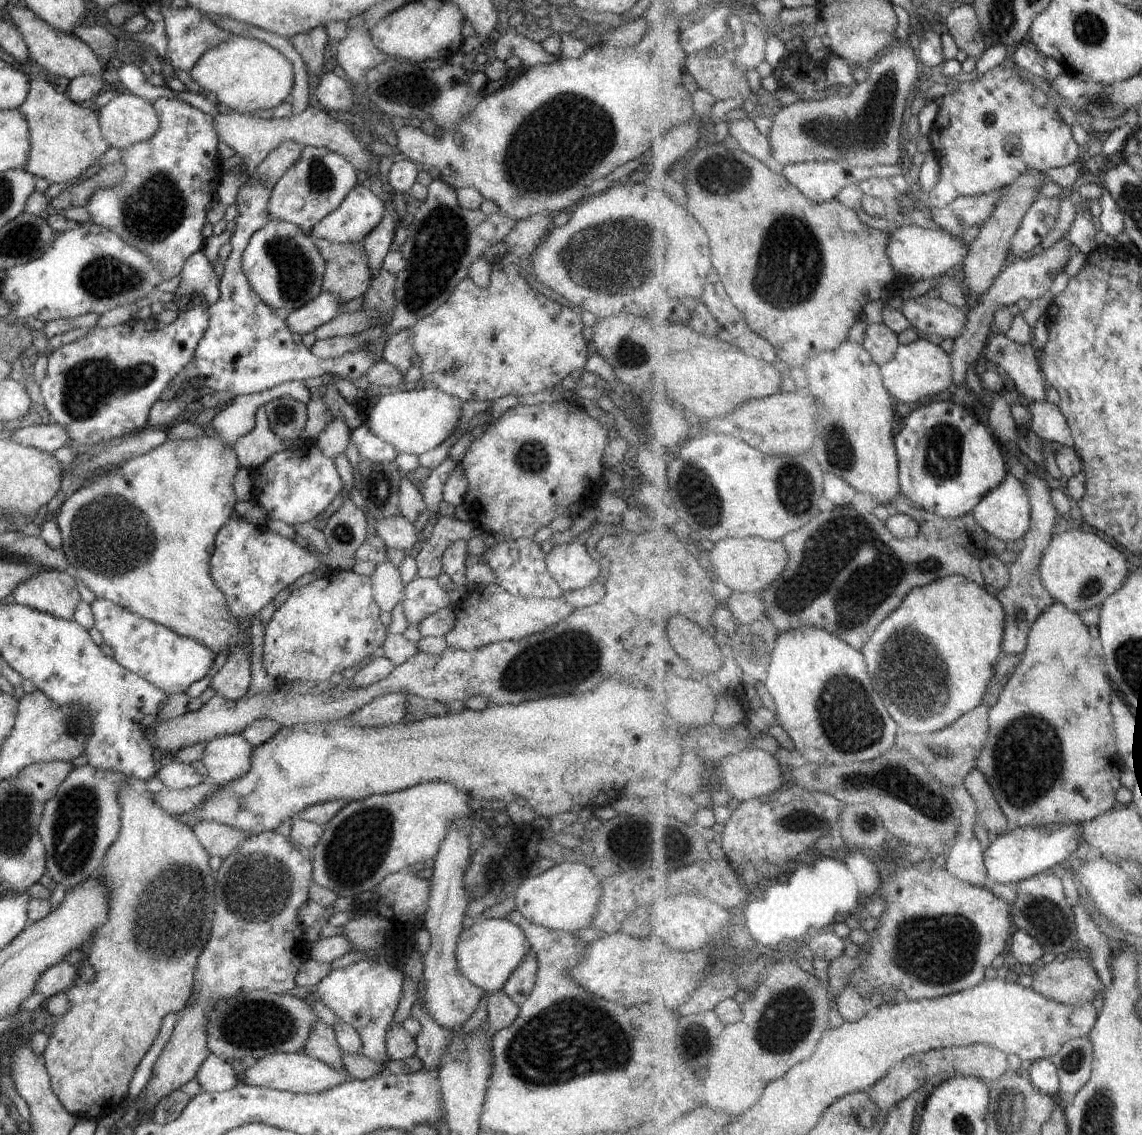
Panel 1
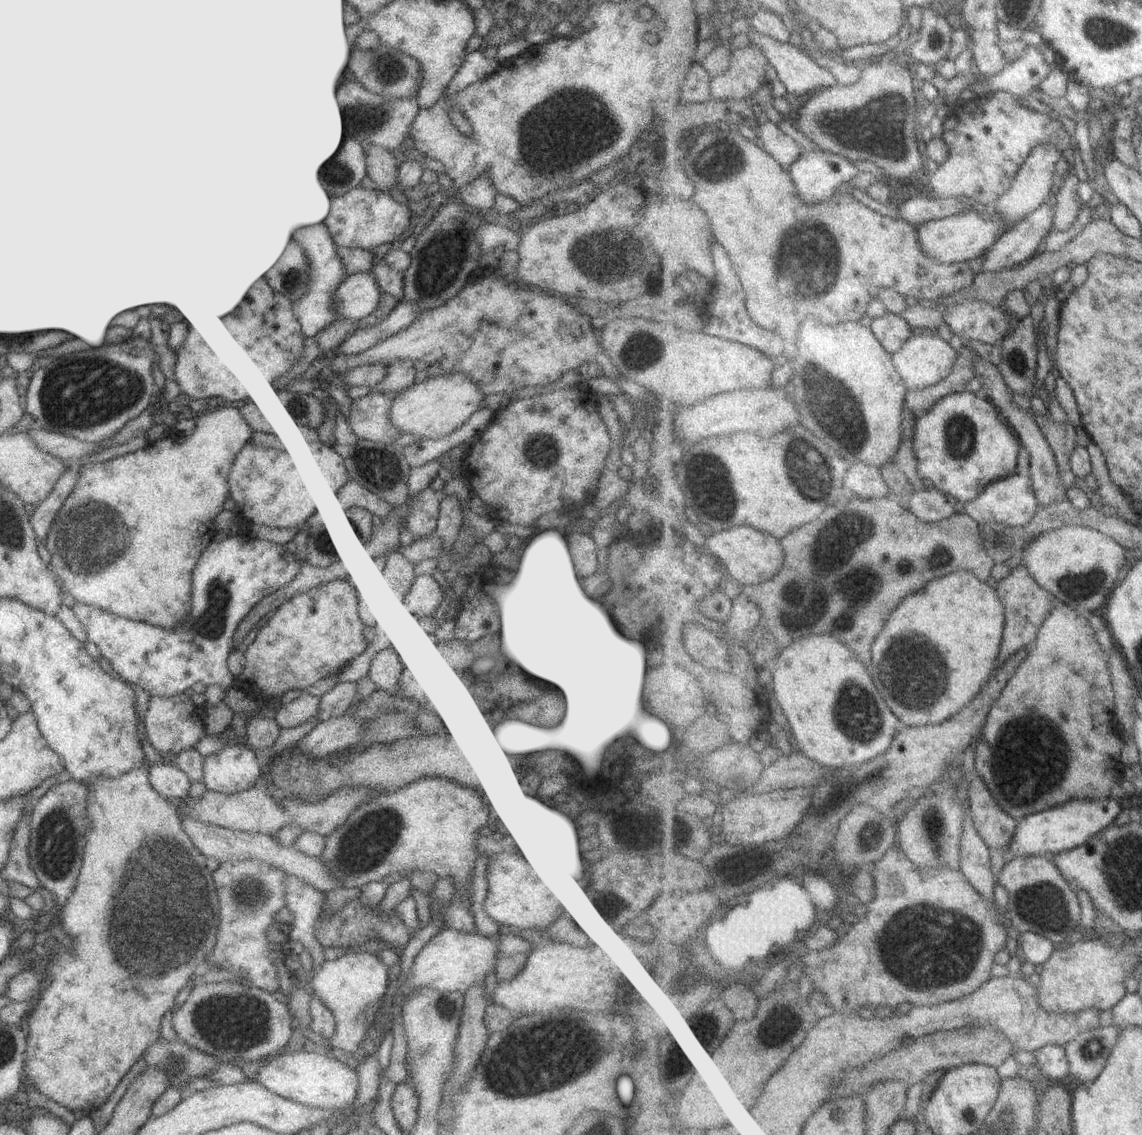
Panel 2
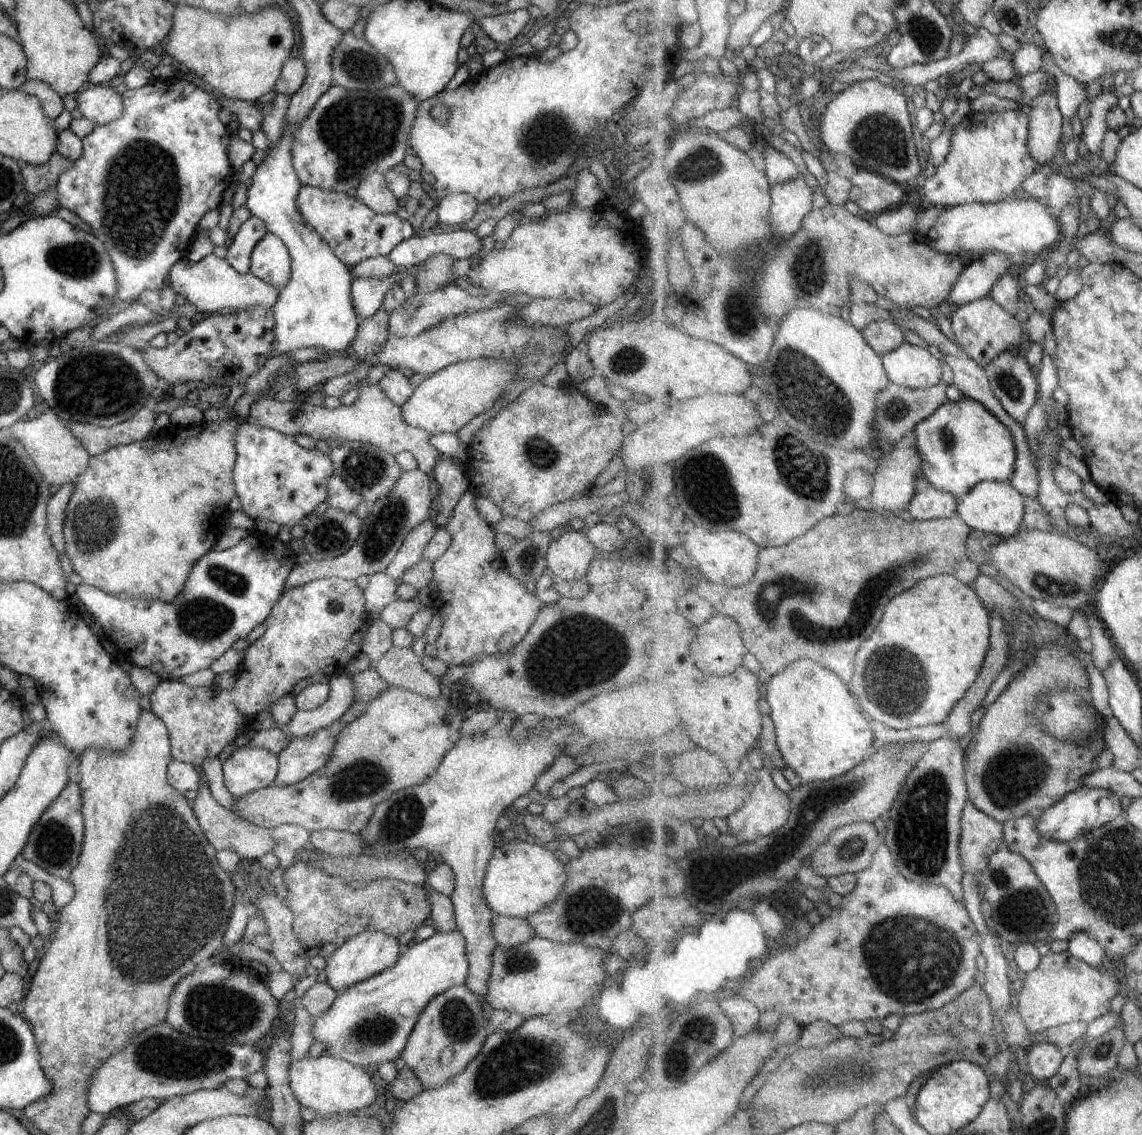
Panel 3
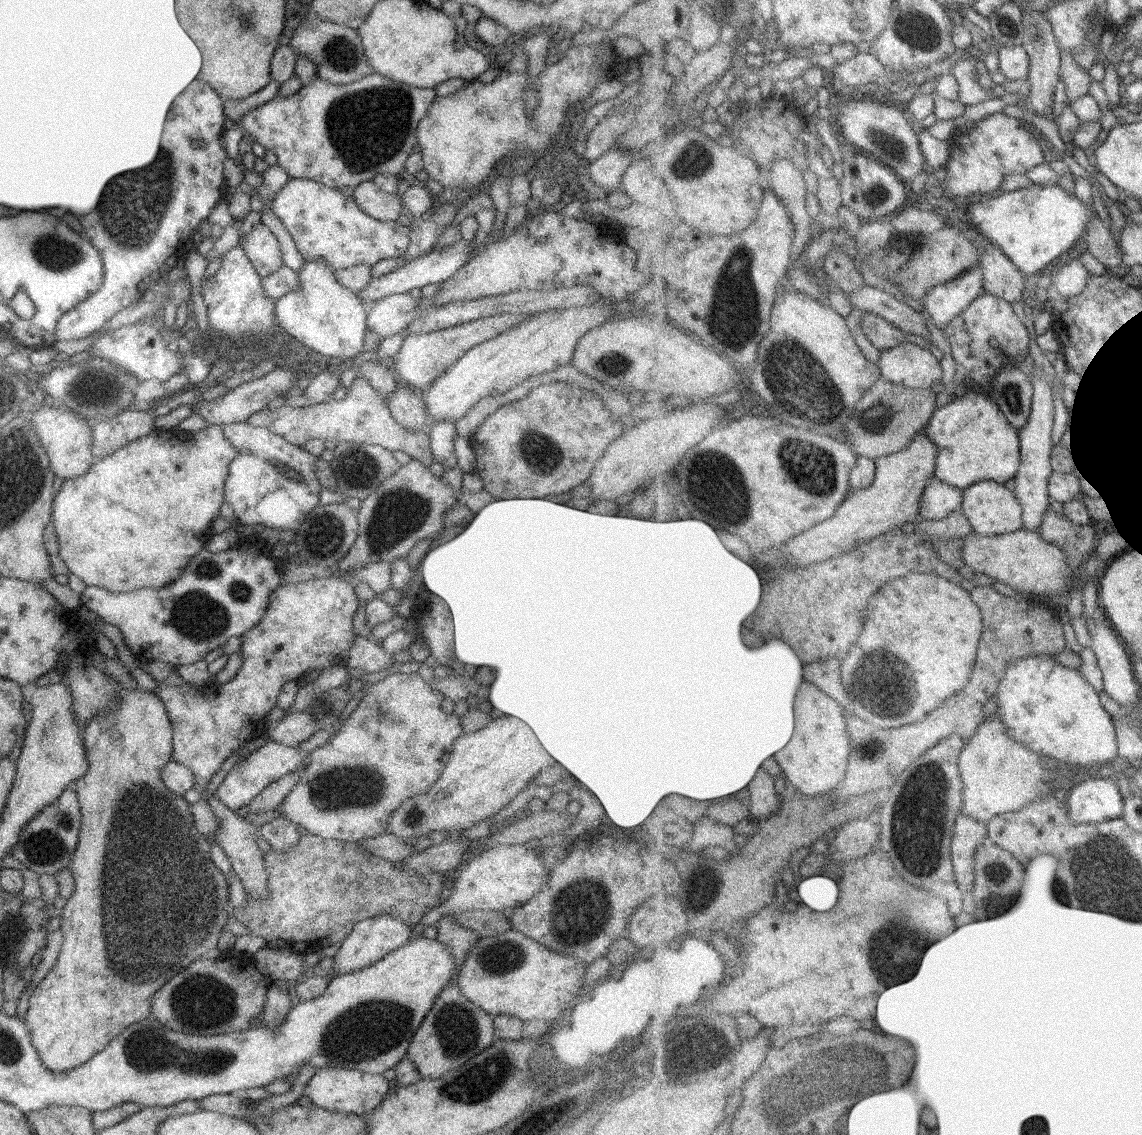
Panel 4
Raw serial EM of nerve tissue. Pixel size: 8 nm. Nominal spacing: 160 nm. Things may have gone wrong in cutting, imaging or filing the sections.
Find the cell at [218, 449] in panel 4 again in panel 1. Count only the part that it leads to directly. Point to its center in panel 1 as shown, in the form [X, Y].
[143, 536]

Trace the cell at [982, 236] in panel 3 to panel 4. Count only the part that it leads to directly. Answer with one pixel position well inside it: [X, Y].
[1034, 227]

